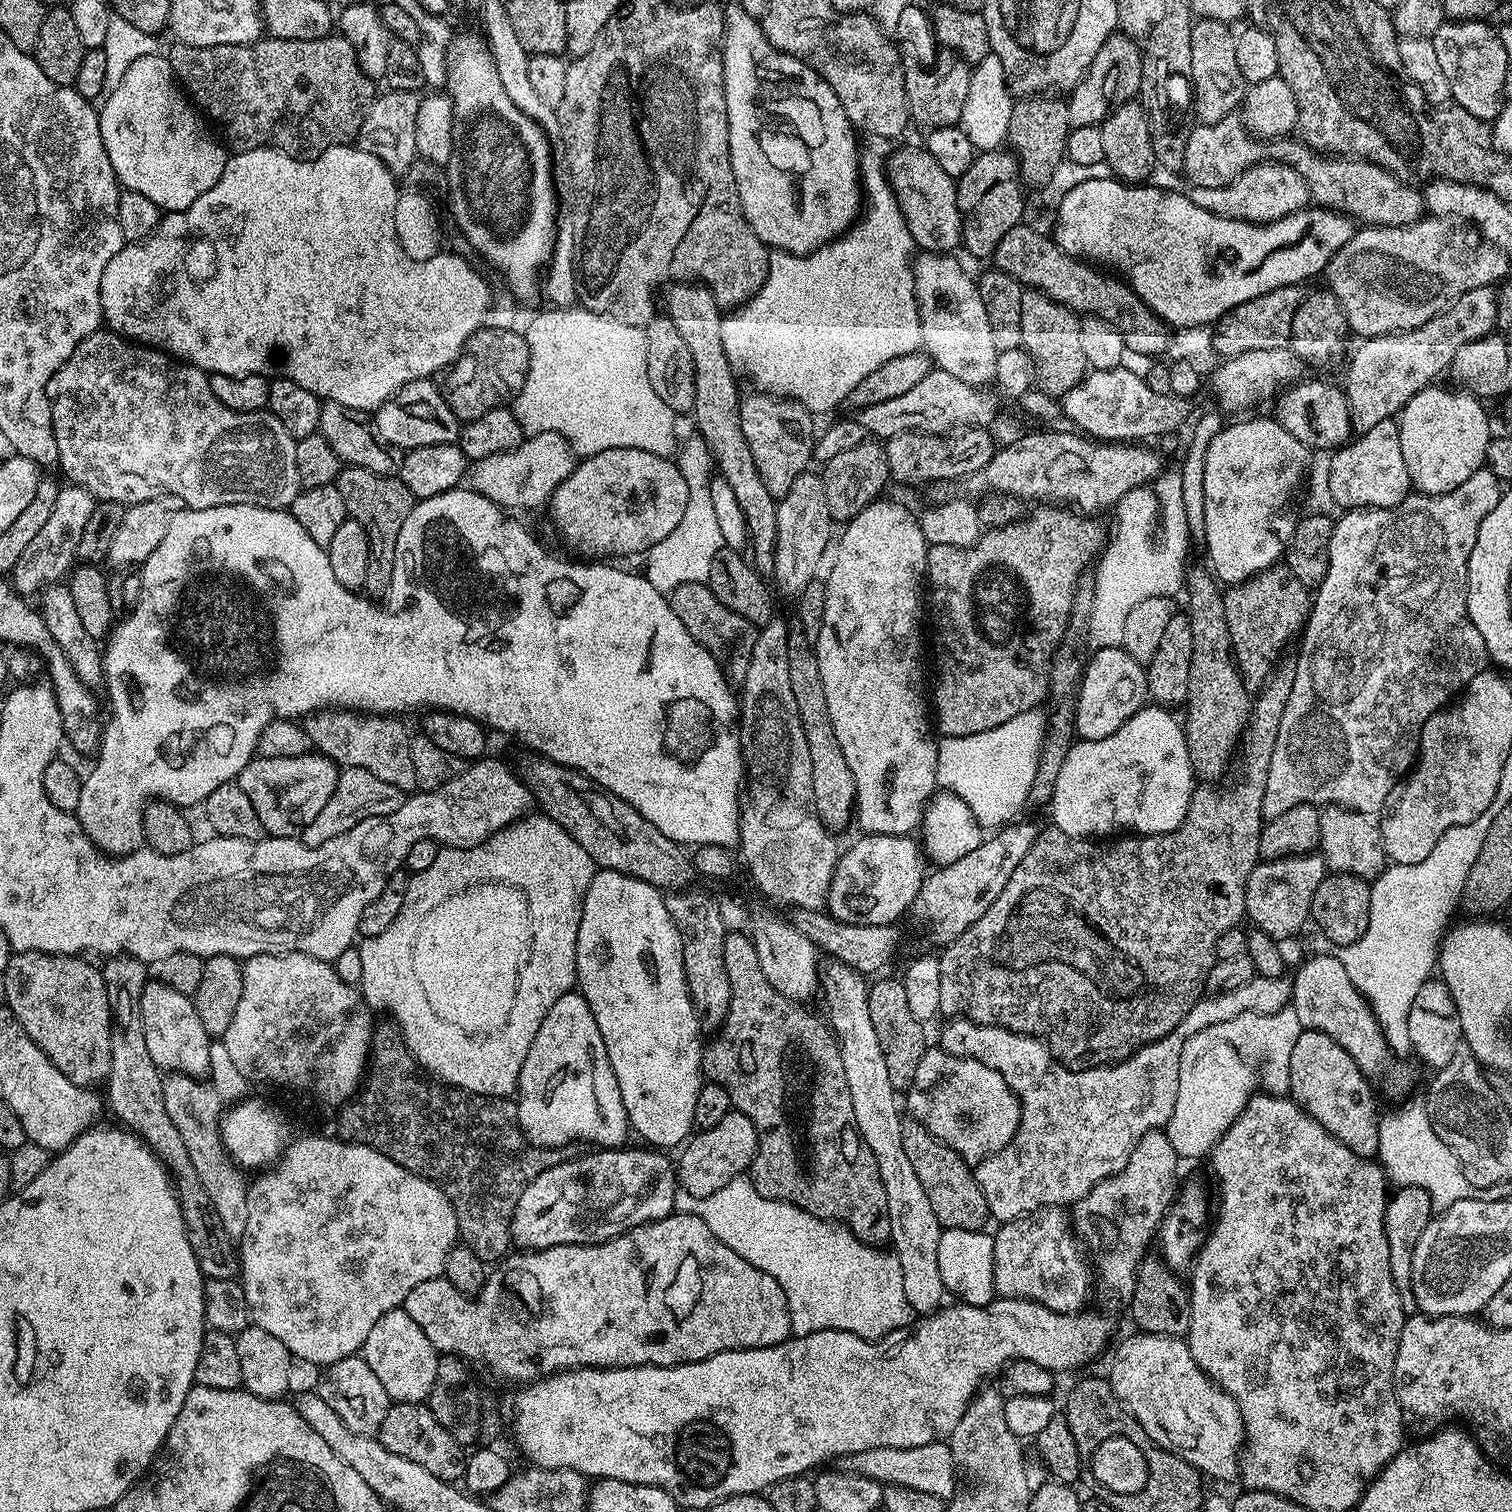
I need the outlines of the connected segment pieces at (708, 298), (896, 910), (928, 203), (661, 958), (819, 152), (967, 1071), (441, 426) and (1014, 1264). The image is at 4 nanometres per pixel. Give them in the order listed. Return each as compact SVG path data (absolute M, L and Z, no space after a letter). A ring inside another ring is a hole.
M676 282L668 290L662 296L663 311L672 319L674 326L678 326L678 334L682 334L690 350L690 358L694 358L694 406L691 415L696 416L695 431L708 443L719 475L724 477L730 490L734 490L734 498L738 498L738 506L748 527L751 563L758 573L764 574L774 566L778 500L770 494L770 490L766 490L758 474L758 466L754 466L754 454L750 454L750 446L742 434L742 391L736 385L738 376L732 371L726 350L722 350L722 309L714 294L699 282Z
M869 836L859 837L857 844L839 853L836 861L836 873L830 882L830 890L826 901L827 911L835 920L847 924L896 924L903 912L911 909L914 898L922 886L926 875L926 856L921 845L907 836Z
M923 147L900 148L888 158L888 185L896 195L906 230L910 230L913 245L921 253L955 253L961 247L962 218L958 210L956 180L946 174Z
M607 870L597 871L596 877L590 882L590 890L586 890L586 898L582 906L582 926L578 926L578 946L576 947L576 988L584 995L586 1002L590 1006L590 1014L594 1014L594 1022L598 1022L598 1031L602 1034L602 1042L606 1042L606 1054L610 1058L610 1066L614 1070L614 1078L618 1078L618 1090L622 1094L622 1102L626 1106L626 1114L628 1115L628 1122L633 1133L636 1132L641 1136L641 1141L647 1142L649 1145L655 1146L660 1150L672 1150L672 1147L683 1145L689 1139L690 1133L693 1131L692 1123L694 1122L694 1102L698 1102L698 1090L702 1083L702 1073L700 1070L700 1057L702 1055L702 1029L700 1027L700 1017L696 1015L690 994L685 989L686 974L684 973L684 959L682 958L682 938L680 931L676 929L675 922L670 918L668 913L667 899L662 895L661 889L654 887L653 884L627 876L621 872L610 872Z
M738 2L725 3L724 9L724 40L720 44L722 50L722 66L724 67L724 97L726 98L726 114L728 115L728 129L730 130L730 162L734 170L734 182L740 195L740 205L744 211L746 222L750 230L769 249L777 252L793 252L804 256L807 252L813 252L821 248L829 240L836 239L841 232L847 232L857 219L862 208L862 173L860 170L860 154L858 151L857 133L852 123L846 118L846 110L842 110L842 102L838 102L838 94L822 77L810 66L792 56L780 52L766 38L764 25L759 20L750 18L746 10Z
M939 1046L925 1051L906 1096L911 1119L926 1126L934 1138L950 1146L969 1166L998 1154L1018 1130L1020 1100L1010 1090L1006 1078L974 1058L955 1056Z
M435 379L415 380L397 390L374 413L376 435L394 448L409 450L420 446L455 444L460 438L462 421L446 406L446 398L440 392Z
M1063 1207L1039 1208L1025 1216L1005 1220L994 1232L994 1286L996 1296L1006 1300L1033 1300L1055 1312L1075 1314L1085 1307L1088 1291L1094 1288L1094 1276L1084 1265L1082 1257L1072 1245L1074 1229L1069 1213Z

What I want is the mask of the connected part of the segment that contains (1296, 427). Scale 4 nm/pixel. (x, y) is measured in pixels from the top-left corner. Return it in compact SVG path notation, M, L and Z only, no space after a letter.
M1301 379L1299 382L1285 387L1275 397L1276 412L1274 418L1298 442L1302 442L1309 450L1328 448L1334 450L1349 443L1352 431L1352 415L1348 409L1348 400L1344 397L1343 387L1327 384L1324 380Z

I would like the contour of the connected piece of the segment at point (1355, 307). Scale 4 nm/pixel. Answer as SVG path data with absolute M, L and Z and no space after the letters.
M1428 214L1416 220L1413 224L1398 226L1397 228L1382 228L1379 226L1361 227L1356 235L1350 238L1350 242L1346 242L1346 246L1342 246L1334 254L1334 258L1330 258L1326 269L1326 277L1328 276L1327 287L1338 298L1338 302L1344 311L1344 317L1348 319L1349 329L1353 333L1357 332L1357 337L1367 338L1370 336L1390 336L1397 332L1414 330L1418 326L1422 326L1422 322L1430 322L1430 318L1434 318L1443 308L1448 307L1452 301L1457 300L1462 294L1466 294L1466 290L1474 290L1478 286L1495 285L1497 282L1503 281L1504 277L1509 275L1509 272L1510 261L1491 242L1485 240L1475 228L1465 226L1461 221L1451 216L1434 216Z

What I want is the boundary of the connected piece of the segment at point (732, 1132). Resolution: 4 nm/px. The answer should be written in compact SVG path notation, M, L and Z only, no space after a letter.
M728 1112L722 1122L710 1126L710 1130L705 1132L697 1131L683 1145L684 1153L681 1154L680 1160L678 1156L679 1187L694 1194L694 1198L718 1194L718 1190L722 1190L726 1182L734 1182L734 1178L745 1175L751 1169L757 1146L758 1134L754 1122L750 1122L750 1118L746 1118L746 1114L741 1112Z

